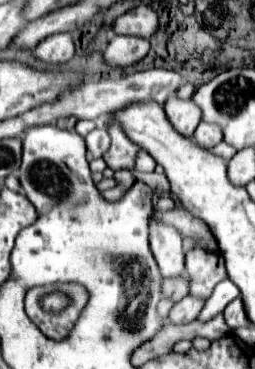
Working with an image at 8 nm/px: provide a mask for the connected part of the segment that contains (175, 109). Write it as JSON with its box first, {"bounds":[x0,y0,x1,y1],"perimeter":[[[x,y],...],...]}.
{"bounds":[164,96,200,138],"perimeter":[[[170,96],[164,104],[164,112],[176,128],[176,132],[180,132],[186,138],[190,138],[196,126],[200,124],[200,108],[196,108],[192,100],[180,100],[176,96]]]}

